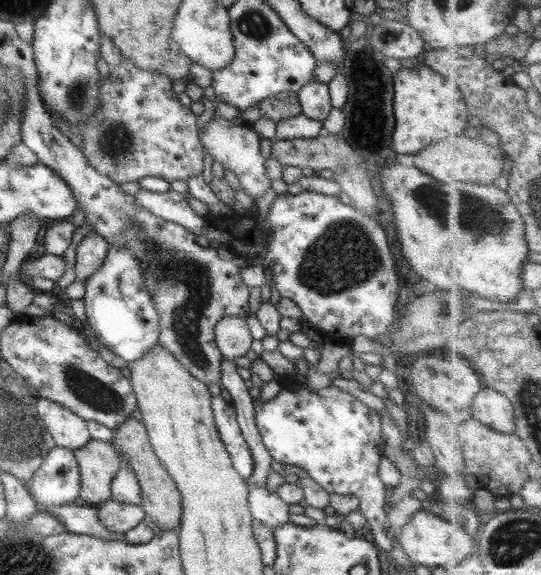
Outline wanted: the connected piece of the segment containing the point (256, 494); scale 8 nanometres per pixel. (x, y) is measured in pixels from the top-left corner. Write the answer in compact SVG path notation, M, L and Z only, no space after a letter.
M263 485L247 487L247 503L253 520L261 522L271 531L288 522L288 503L283 503L276 492L269 492Z

